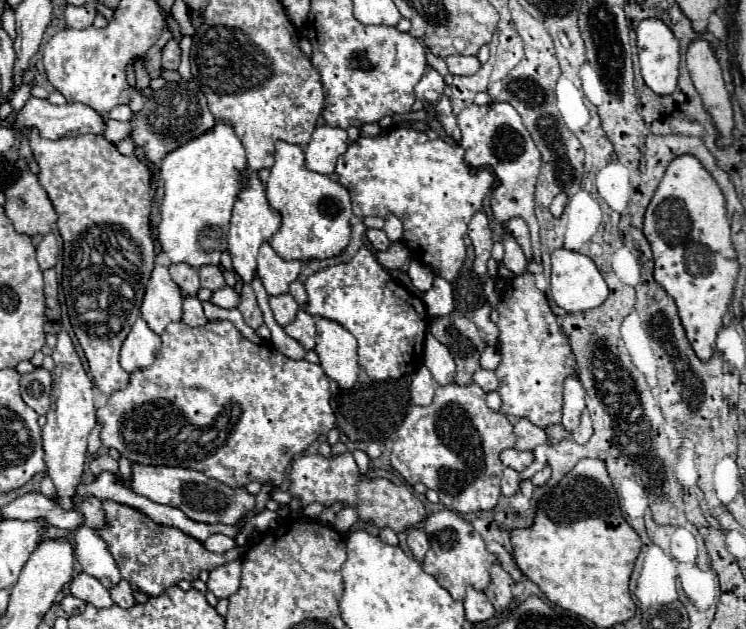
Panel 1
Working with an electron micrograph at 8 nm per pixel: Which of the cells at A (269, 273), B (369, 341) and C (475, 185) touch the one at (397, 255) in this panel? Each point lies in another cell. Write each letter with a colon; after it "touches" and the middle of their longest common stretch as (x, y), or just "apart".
A: apart
B: touches (380, 262)
C: touches (407, 248)

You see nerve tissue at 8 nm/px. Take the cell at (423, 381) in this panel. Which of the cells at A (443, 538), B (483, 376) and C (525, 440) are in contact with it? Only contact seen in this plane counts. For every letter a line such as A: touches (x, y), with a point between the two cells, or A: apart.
A: apart
B: apart
C: apart

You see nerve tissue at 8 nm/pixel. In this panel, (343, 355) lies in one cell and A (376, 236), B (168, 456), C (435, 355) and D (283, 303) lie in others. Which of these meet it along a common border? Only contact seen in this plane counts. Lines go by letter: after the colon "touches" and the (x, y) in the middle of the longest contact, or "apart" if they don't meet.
A: apart
B: touches (324, 372)
C: apart
D: apart

